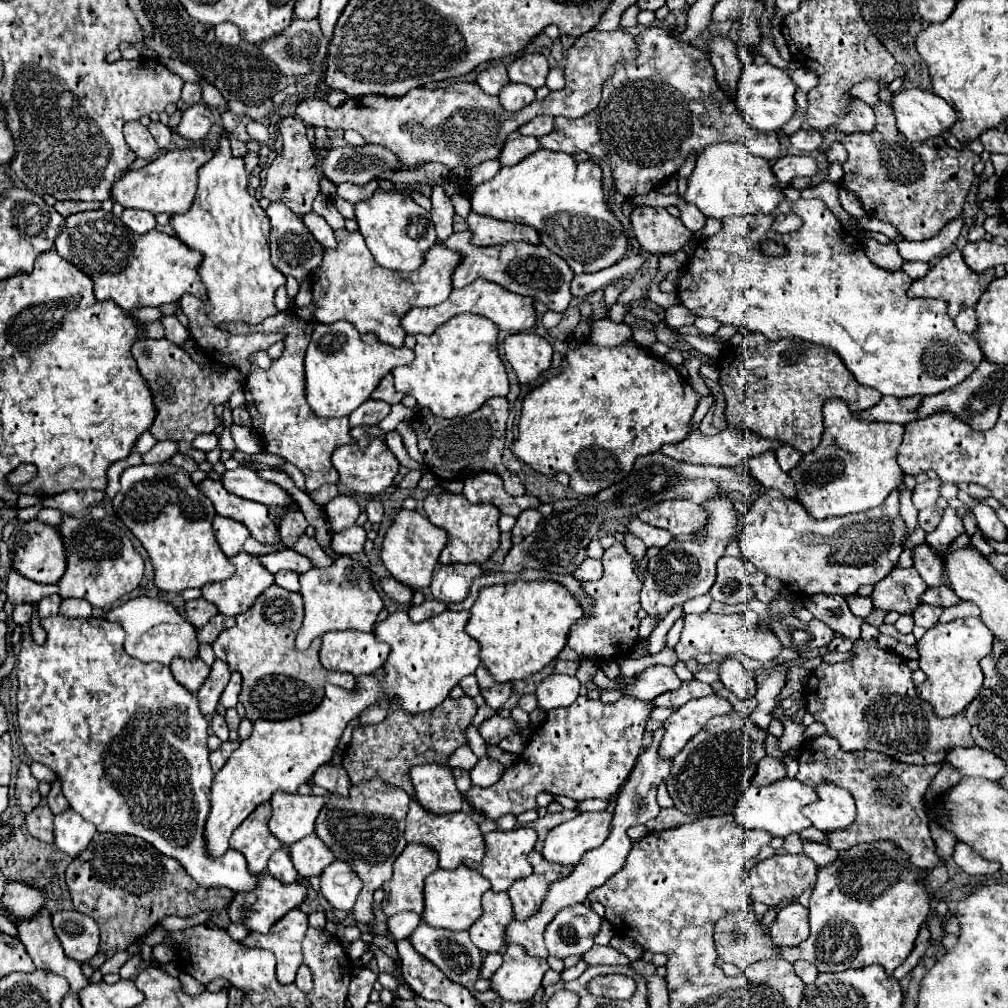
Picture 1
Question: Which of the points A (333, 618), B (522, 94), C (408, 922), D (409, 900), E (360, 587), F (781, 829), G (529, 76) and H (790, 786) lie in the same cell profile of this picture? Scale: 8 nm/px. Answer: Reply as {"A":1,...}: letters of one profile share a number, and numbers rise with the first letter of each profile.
{"A":1,"B":2,"C":3,"D":4,"E":1,"F":5,"G":6,"H":5}

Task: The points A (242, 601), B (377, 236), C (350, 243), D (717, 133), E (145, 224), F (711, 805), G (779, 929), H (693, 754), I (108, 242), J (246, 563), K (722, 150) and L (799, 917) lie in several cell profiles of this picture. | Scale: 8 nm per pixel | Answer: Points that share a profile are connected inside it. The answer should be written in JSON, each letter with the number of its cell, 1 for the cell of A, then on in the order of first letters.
{"A":1,"B":2,"C":3,"D":4,"E":5,"F":6,"G":7,"H":6,"I":8,"J":1,"K":9,"L":7}

